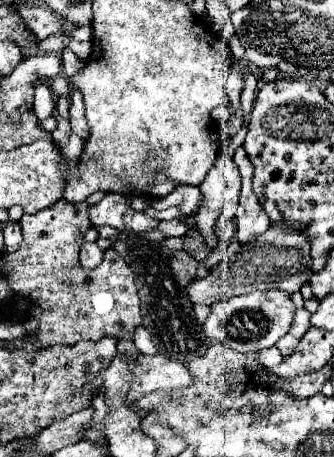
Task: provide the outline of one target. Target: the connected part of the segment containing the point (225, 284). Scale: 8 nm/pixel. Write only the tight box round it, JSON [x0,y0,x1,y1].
[187,226,311,304]

